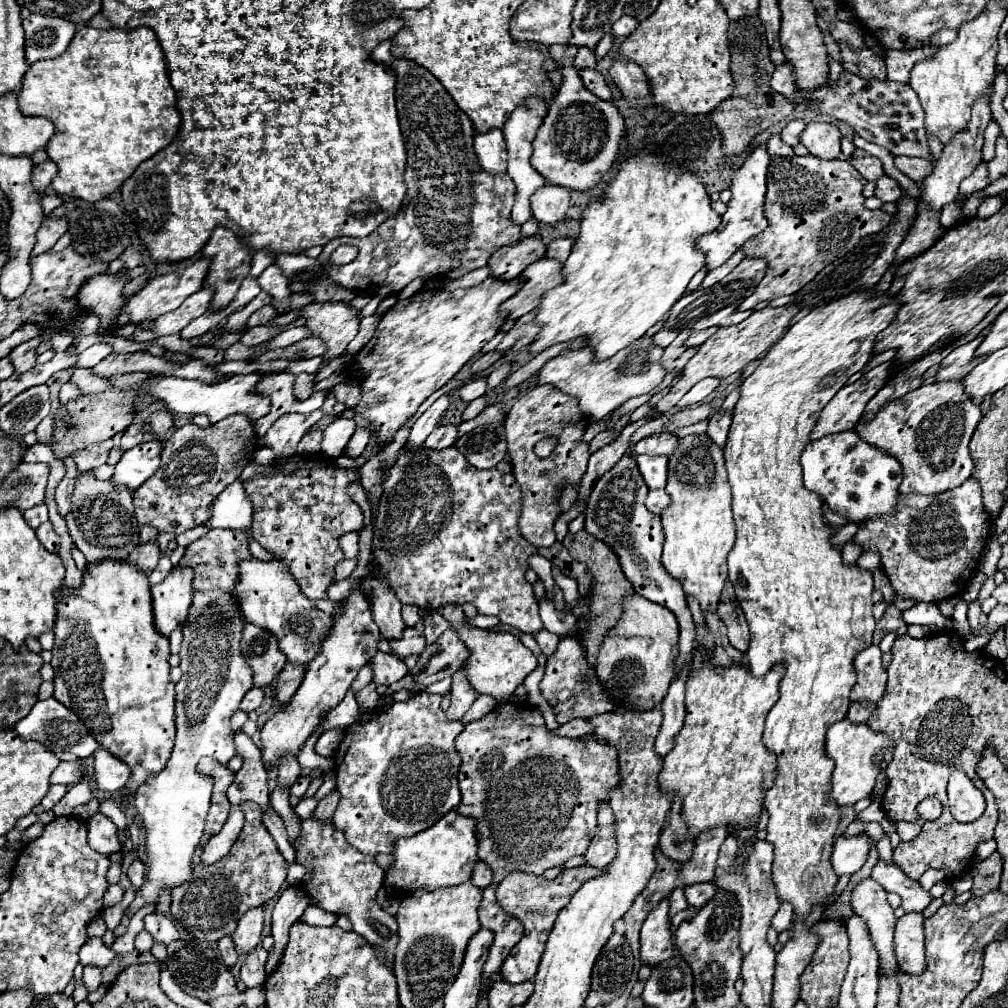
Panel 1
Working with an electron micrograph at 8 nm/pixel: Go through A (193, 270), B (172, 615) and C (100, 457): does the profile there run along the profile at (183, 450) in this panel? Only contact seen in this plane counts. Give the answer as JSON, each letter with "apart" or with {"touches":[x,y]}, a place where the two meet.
{"A":"apart","B":"apart","C":"apart"}

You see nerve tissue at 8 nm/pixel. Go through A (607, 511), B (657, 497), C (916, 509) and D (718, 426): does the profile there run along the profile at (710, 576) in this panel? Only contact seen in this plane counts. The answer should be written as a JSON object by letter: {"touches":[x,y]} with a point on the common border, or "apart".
{"A":{"touches":[662,563]},"B":{"touches":[669,504]},"C":"apart","D":{"touches":[714,441]}}

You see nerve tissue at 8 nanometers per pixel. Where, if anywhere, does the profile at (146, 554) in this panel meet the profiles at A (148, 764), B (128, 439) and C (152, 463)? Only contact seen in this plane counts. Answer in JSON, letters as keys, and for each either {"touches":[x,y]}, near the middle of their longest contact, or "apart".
{"A":{"touches":[136,568]},"B":"apart","C":"apart"}

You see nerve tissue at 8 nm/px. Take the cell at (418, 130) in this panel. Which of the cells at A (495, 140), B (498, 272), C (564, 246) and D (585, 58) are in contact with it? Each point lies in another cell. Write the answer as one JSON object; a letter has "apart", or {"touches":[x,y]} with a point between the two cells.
{"A":{"touches":[478,161]},"B":{"touches":[501,248]},"C":"apart","D":"apart"}

